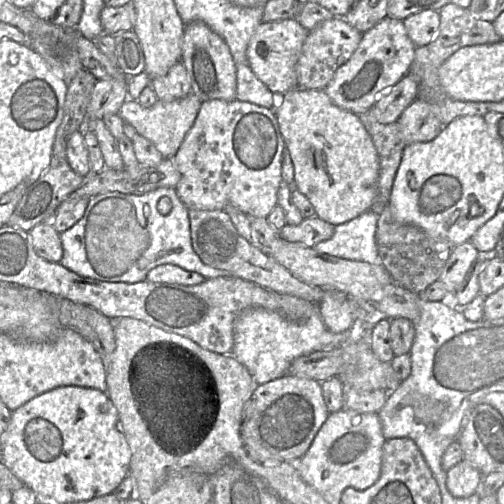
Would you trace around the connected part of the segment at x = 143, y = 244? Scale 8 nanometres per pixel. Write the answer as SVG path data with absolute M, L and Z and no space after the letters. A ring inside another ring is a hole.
M160 187L141 195L108 191L90 197L82 218L71 228L60 233L63 256L60 263L83 277L107 282L137 283L146 280L148 272L163 264L174 264L185 270L198 272L205 279L228 275L226 272L204 264L191 243L188 207L181 201L176 190ZM168 197L172 207L167 214L157 209L158 201Z

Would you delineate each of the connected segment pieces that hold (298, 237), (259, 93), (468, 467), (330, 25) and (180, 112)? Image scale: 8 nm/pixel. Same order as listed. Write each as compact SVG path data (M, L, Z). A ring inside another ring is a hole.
M317 216L304 219L298 225L286 224L278 231L279 236L292 243L301 243L312 247L319 242L330 239L333 236L335 226L323 221Z
M236 64L236 99L272 108L273 93L253 73L248 64Z
M463 460L446 473L447 488L456 498L467 498L478 490L482 484L483 475L473 465Z
M344 17L323 21L308 32L296 64L298 88L324 90L335 71L349 60L362 39L362 33L352 27Z
M194 93L165 102L158 100L152 107L143 107L137 100L128 98L120 107L118 114L131 124L138 135L151 141L162 156L172 158L179 149L185 135L193 125L201 106L201 100Z

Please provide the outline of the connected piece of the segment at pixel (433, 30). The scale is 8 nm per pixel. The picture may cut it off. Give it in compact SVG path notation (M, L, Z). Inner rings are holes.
M424 10L403 20L406 31L416 47L432 42L440 31L440 11Z

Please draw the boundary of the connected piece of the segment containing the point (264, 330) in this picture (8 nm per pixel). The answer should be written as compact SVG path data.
M317 305L310 317L302 322L288 321L279 314L263 309L249 308L242 311L234 323L234 346L231 355L243 364L257 385L288 375L292 362L313 352L331 350L352 340L356 329L341 333L330 332L320 315Z

